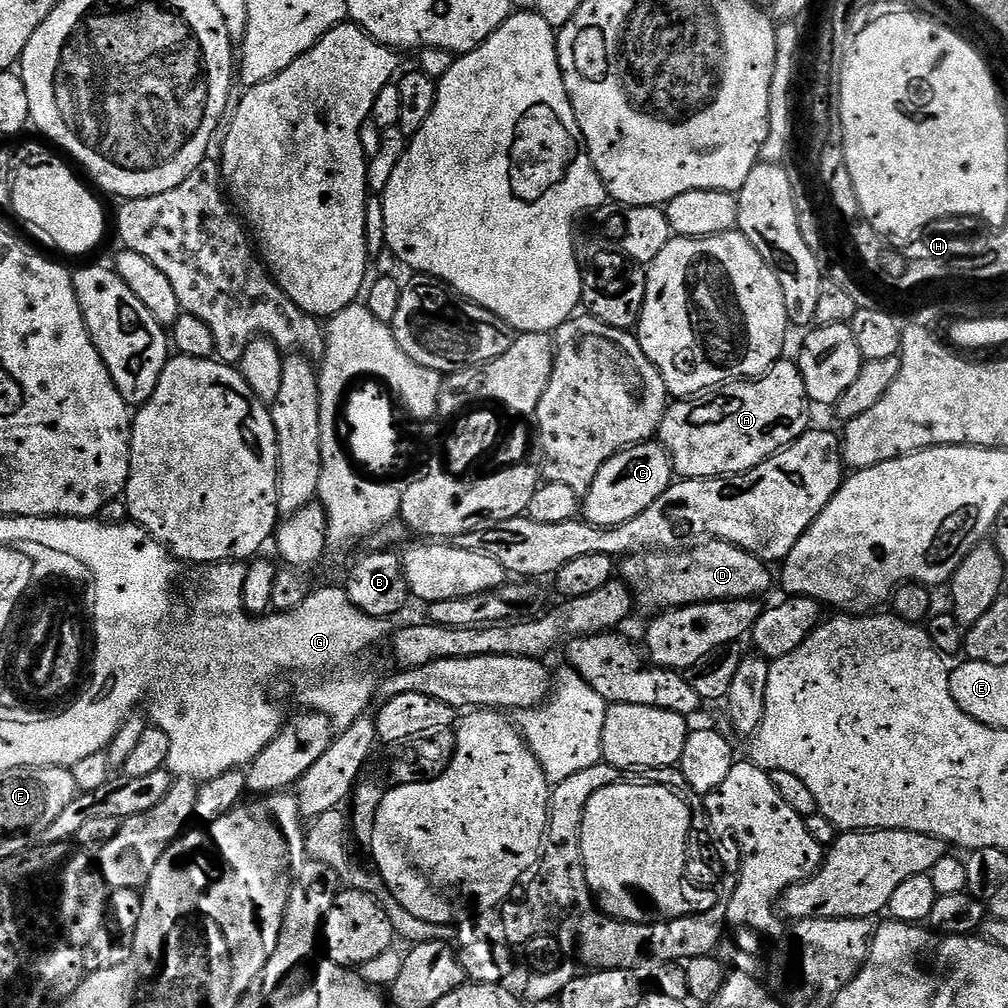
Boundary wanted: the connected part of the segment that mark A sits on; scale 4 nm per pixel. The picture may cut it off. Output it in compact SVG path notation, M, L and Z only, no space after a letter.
M781 358L770 371L759 378L737 378L723 388L717 386L691 398L676 398L660 420L659 443L664 445L672 459L672 470L677 477L693 480L711 476L733 476L758 466L787 444L797 440L806 431L804 419L808 416L810 401L802 382L799 363Z

